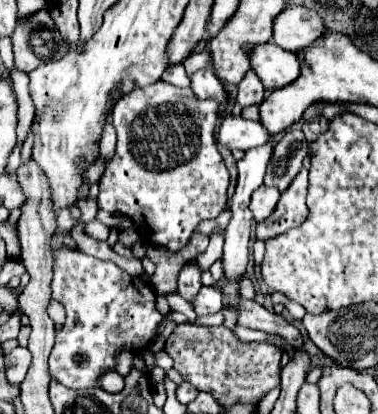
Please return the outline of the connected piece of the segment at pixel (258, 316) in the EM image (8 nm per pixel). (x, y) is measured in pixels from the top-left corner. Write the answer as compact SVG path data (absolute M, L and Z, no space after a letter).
M241 299L239 325L245 325L249 329L257 329L257 331L263 331L269 335L279 335L293 349L301 349L301 345L303 345L303 337L301 337L299 329L295 329L291 323L287 323L281 315L261 307L257 301Z

